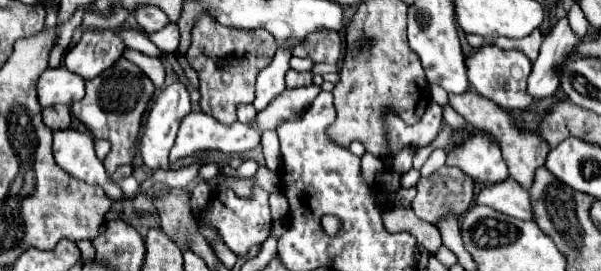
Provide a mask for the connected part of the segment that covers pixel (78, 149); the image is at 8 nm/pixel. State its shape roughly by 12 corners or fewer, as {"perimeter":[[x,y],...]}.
{"perimeter":[[75,129],[55,131],[55,163],[113,201],[133,201],[132,175],[113,185],[93,139]]}

